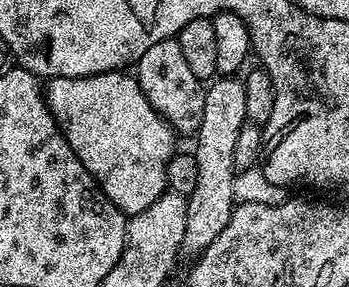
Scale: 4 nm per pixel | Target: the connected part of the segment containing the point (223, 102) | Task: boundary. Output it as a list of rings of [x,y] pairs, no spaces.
[[[223,76],[212,81],[205,90],[205,112],[201,112],[201,124],[194,139],[197,188],[193,188],[193,192],[186,195],[187,219],[182,249],[184,255],[202,254],[205,248],[209,248],[209,244],[213,244],[217,236],[221,236],[225,224],[229,224],[231,214],[237,205],[233,194],[234,178],[237,173],[233,164],[233,151],[237,145],[237,132],[241,132],[241,128],[247,122],[243,78]]]

